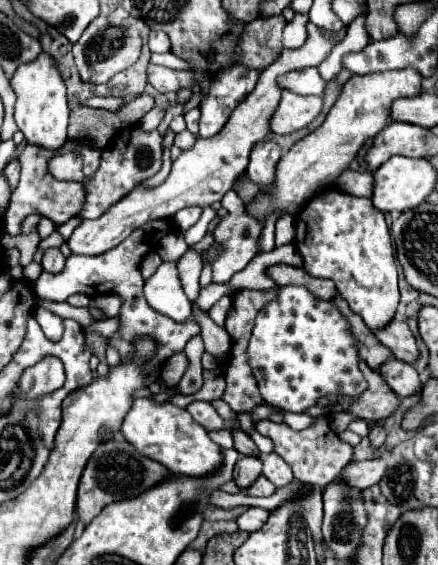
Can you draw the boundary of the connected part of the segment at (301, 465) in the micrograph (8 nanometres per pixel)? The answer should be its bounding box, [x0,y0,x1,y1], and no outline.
[256,413,352,487]

